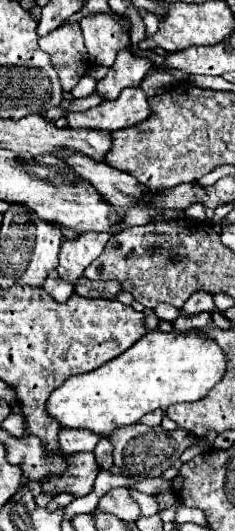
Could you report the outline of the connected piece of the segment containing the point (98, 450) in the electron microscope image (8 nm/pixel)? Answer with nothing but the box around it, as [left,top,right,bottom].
[93,437,113,470]

